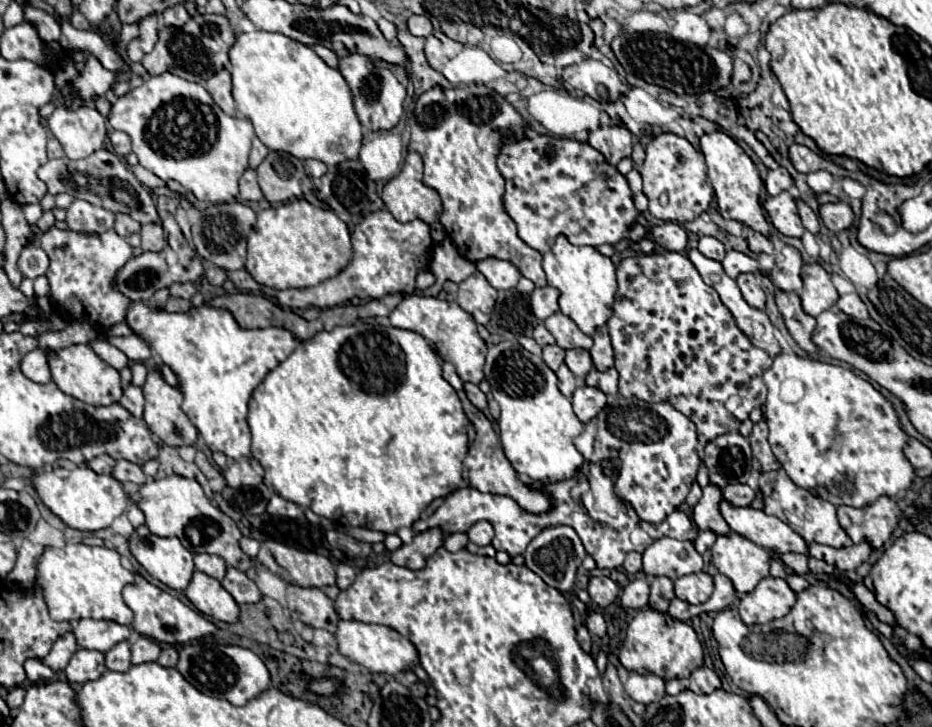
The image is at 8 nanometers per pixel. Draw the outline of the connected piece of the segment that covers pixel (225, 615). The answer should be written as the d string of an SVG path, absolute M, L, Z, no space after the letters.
M195 571L187 589L185 597L207 617L213 617L217 621L233 623L239 617L239 607L229 597L229 593L221 587L221 583L201 571Z

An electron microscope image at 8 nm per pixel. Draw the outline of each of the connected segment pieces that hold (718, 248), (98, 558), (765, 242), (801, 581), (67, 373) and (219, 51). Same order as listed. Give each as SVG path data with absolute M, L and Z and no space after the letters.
M701 237L699 239L699 247L697 247L705 257L709 259L715 259L715 261L723 261L725 257L725 247L719 239L715 237Z
M65 545L61 549L47 547L37 565L37 583L43 587L43 597L49 607L49 613L55 621L79 621L83 617L91 619L109 619L121 625L133 623L133 611L125 605L121 591L125 585L135 581L135 573L121 565L121 555L115 549L107 547L89 547L89 545Z
M751 231L749 237L747 237L747 243L749 243L749 249L753 253L773 253L775 251L775 245L769 237L765 237L763 233L757 233L757 231Z
M791 573L791 575L787 575L787 585L795 591L795 593L799 593L799 591L803 591L803 589L807 589L809 587L809 581L805 579L805 577L801 577L801 575L797 575L797 573Z
M79 343L79 345L71 345L65 349L45 349L47 351L47 363L51 369L51 377L57 383L57 387L83 401L89 405L111 405L117 403L123 395L121 391L121 379L119 379L119 371L115 371L111 365L107 365L87 343Z
M203 15L203 21L199 17L193 19L193 33L185 27L161 27L159 39L151 53L143 57L143 67L149 71L149 75L161 75L161 73L177 73L179 77L185 77L193 83L203 83L209 79L215 71L223 69L229 61L227 51L233 45L235 35L229 27L229 21L223 15Z

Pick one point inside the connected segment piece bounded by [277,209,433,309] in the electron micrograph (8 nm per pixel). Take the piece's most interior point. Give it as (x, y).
(387, 255)

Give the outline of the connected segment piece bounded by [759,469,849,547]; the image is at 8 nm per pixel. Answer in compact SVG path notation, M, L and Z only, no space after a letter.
M777 469L773 473L763 473L761 479L759 479L759 487L761 487L763 499L765 499L763 511L779 517L781 521L785 521L807 543L813 541L813 543L823 543L823 545L829 545L829 547L845 547L849 537L847 537L845 529L841 527L841 523L837 519L835 505L831 505L829 501L809 493L807 489L797 487L783 469Z

